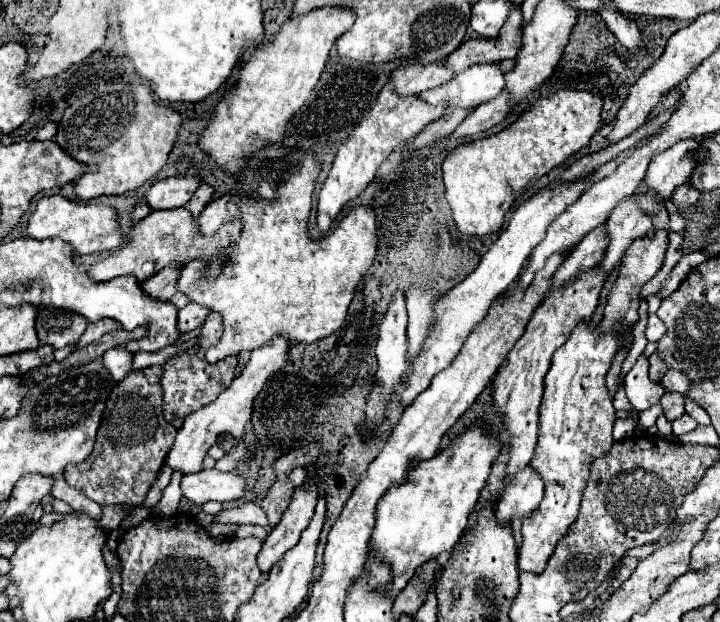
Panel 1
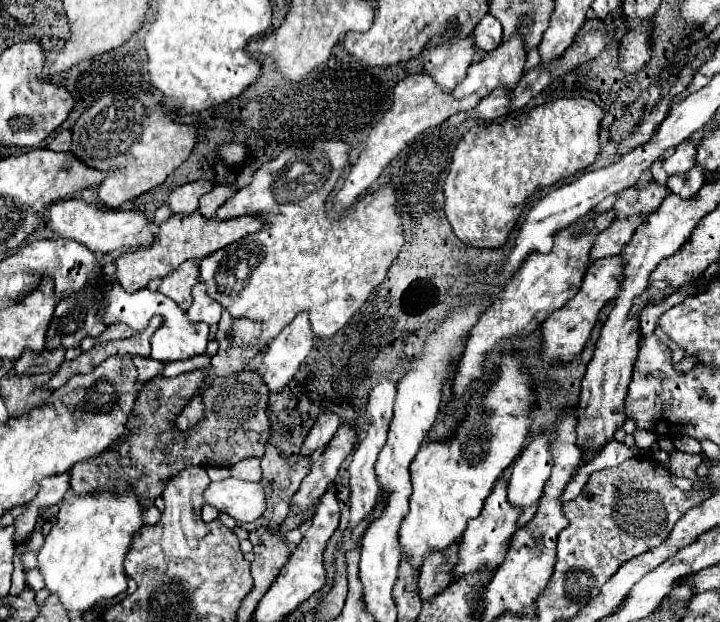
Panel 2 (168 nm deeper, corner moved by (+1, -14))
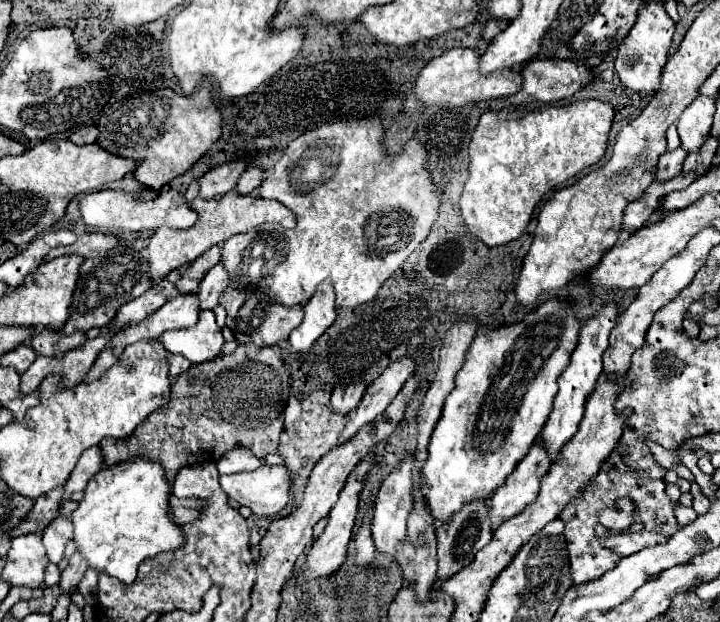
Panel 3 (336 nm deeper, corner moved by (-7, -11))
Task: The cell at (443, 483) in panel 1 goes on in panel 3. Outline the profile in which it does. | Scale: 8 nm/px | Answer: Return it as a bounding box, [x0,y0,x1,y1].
[421,299,577,527]

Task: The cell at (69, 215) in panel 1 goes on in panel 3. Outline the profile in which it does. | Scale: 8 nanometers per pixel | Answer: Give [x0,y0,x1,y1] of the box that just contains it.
[79,189,197,235]

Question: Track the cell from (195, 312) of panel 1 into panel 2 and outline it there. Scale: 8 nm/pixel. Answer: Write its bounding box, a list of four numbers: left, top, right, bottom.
[187,280,221,324]

